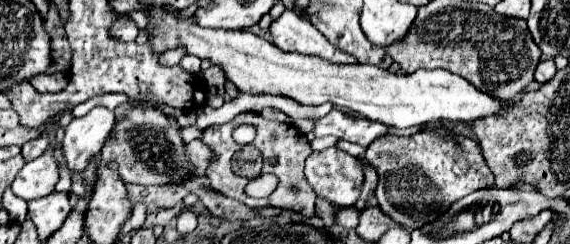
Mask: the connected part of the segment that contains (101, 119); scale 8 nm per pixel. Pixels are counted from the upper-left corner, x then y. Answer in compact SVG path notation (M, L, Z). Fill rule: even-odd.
M95 107L85 117L73 119L65 127L61 149L65 157L65 167L71 175L83 173L89 161L99 155L99 147L103 147L103 139L107 139L113 123L113 111L105 107Z

